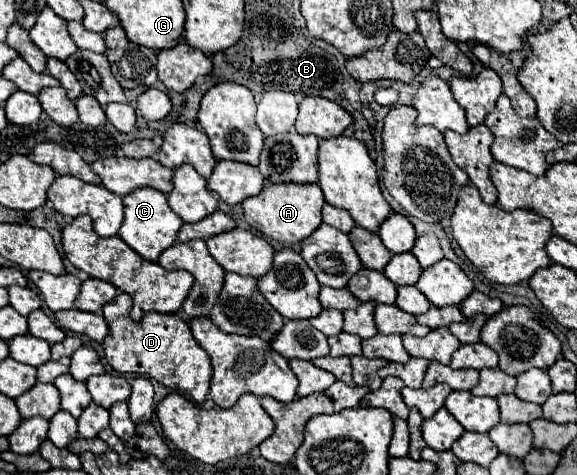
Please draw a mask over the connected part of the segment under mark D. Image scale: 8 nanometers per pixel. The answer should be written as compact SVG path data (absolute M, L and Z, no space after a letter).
M120 292L102 308L108 322L108 334L102 342L108 364L122 374L146 374L172 390L188 392L196 404L202 404L210 388L212 366L206 350L194 340L188 322L178 314L160 312L148 312L140 322L134 322L130 320L130 302L130 296Z

